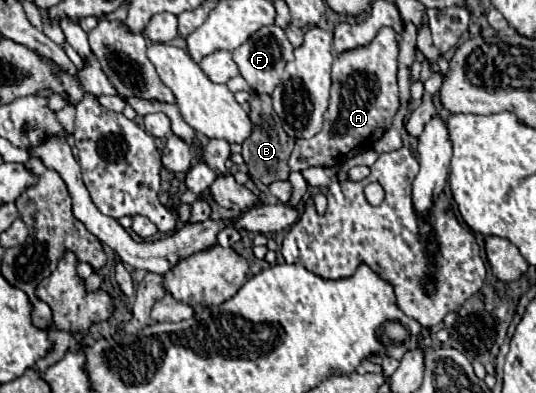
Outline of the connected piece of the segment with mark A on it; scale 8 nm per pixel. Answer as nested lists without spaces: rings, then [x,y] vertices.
[[[381,29],[375,41],[339,55],[331,69],[331,101],[325,113],[323,131],[313,139],[297,139],[289,157],[291,171],[305,171],[309,167],[333,167],[349,161],[361,151],[367,151],[391,125],[399,109],[397,91],[397,53],[399,43],[393,29]]]

